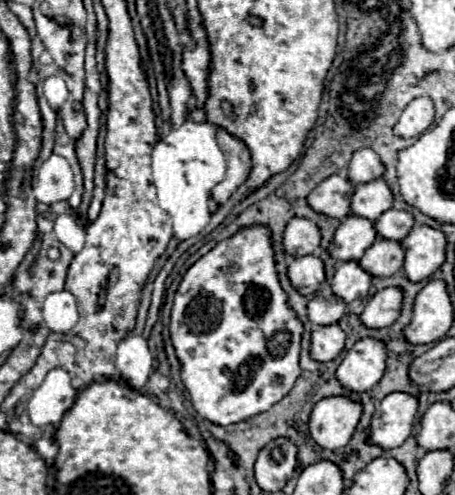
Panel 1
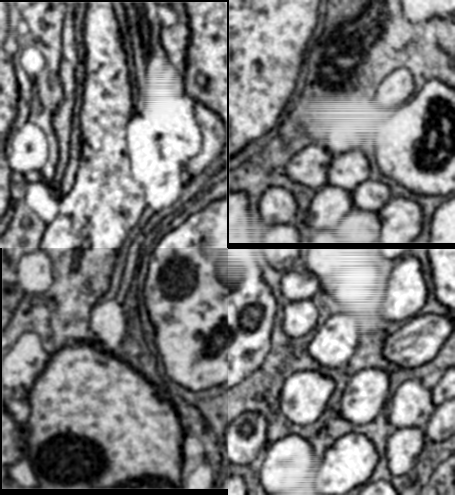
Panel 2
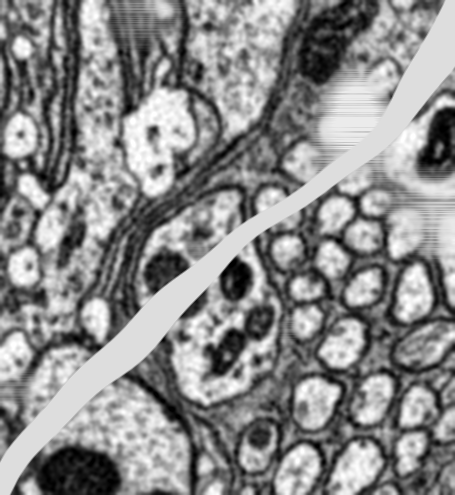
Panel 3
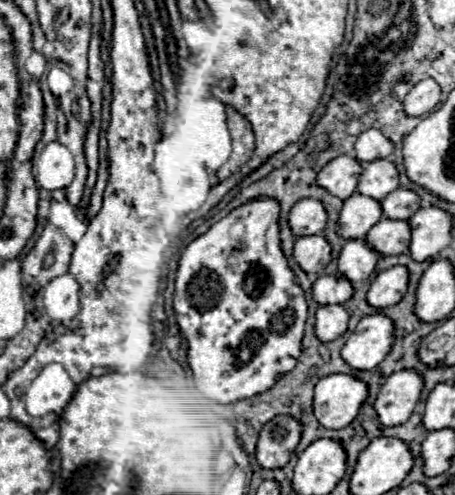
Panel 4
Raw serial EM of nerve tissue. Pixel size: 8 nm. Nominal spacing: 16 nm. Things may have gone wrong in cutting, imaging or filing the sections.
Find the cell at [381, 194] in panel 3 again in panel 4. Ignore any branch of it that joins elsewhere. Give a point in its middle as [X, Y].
[400, 205]

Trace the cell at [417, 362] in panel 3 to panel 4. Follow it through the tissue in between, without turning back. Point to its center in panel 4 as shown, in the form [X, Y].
[447, 345]

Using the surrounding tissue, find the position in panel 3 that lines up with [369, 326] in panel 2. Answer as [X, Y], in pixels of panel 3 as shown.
[376, 332]

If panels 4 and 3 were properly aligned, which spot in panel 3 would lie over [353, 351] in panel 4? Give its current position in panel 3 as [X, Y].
[330, 350]

